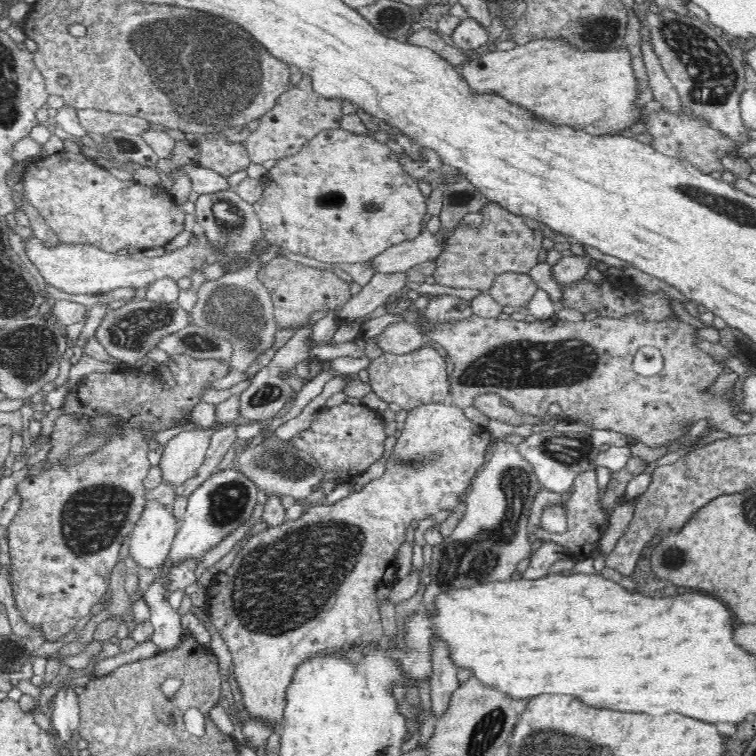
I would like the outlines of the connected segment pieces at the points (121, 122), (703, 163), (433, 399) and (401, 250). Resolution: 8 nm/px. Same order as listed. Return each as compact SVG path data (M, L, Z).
M78 107L75 109L77 123L86 134L105 135L114 130L120 130L134 135L152 123L139 115L118 113L100 107Z
M663 110L653 112L648 118L646 131L654 136L654 142L652 142L654 148L663 149L663 154L682 158L708 174L713 170L722 173L723 167L718 157L723 155L733 157L733 152L738 148L737 145L732 145L730 141L726 141L724 136L720 136L719 132L714 132L709 128L703 120L699 120L689 113L668 114Z
M425 344L409 353L392 353L384 350L367 366L371 391L388 404L394 402L408 410L418 403L443 403L449 394L446 361L436 349Z
M424 228L418 238L379 250L363 262L372 272L383 273L391 270L406 269L424 259L434 259L441 251L441 243L435 242L430 231Z

